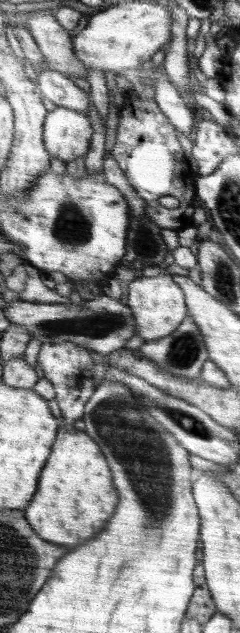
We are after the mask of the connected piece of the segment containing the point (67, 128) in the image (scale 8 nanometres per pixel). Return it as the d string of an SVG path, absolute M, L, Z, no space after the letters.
M57 106L47 113L43 123L45 150L50 157L67 163L77 157L85 157L90 149L92 127L88 115L72 108Z

